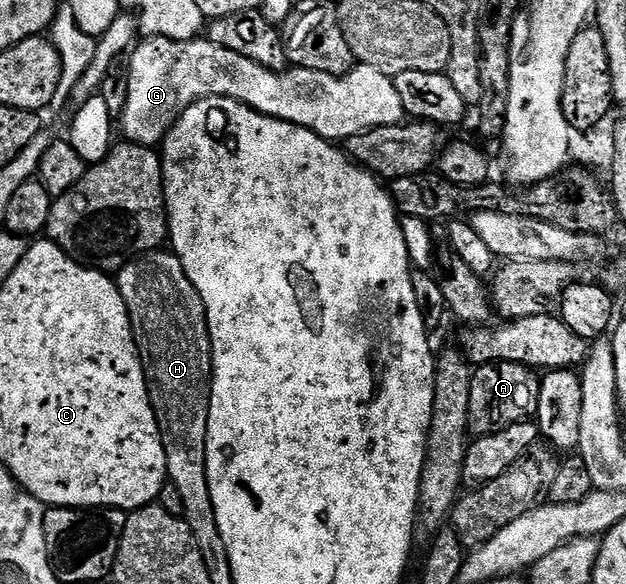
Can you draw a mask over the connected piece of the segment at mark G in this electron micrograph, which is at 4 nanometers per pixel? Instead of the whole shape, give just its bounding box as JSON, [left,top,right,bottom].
[118,37,406,146]

